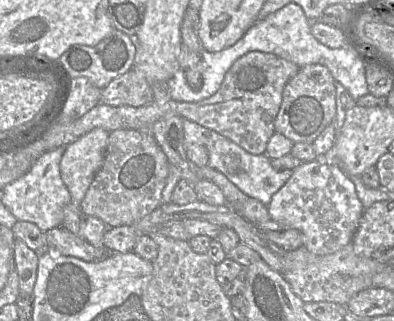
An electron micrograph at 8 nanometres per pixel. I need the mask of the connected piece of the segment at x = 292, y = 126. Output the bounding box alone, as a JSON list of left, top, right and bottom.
[274,64,336,143]

